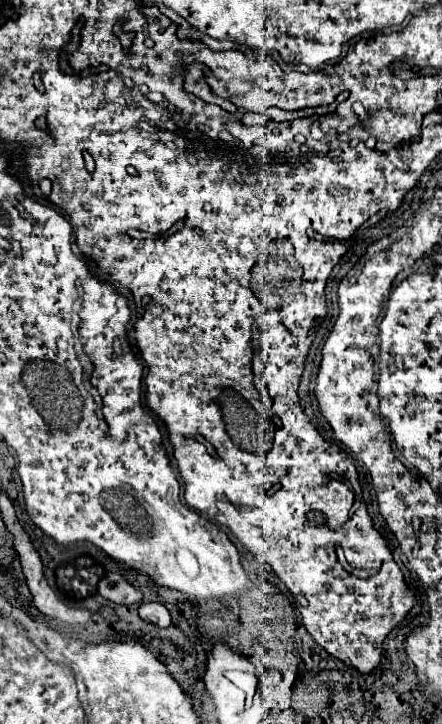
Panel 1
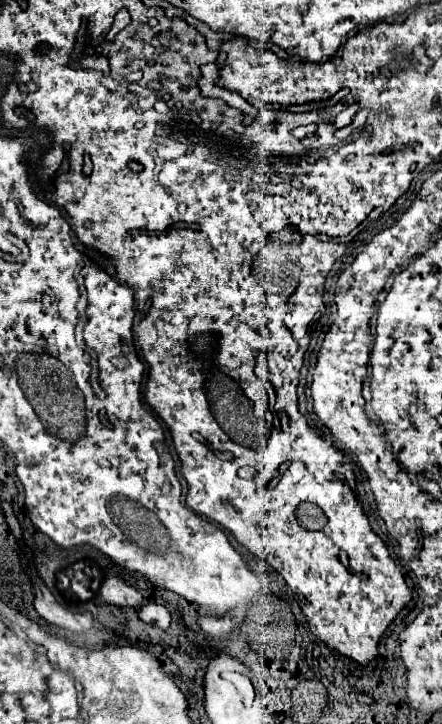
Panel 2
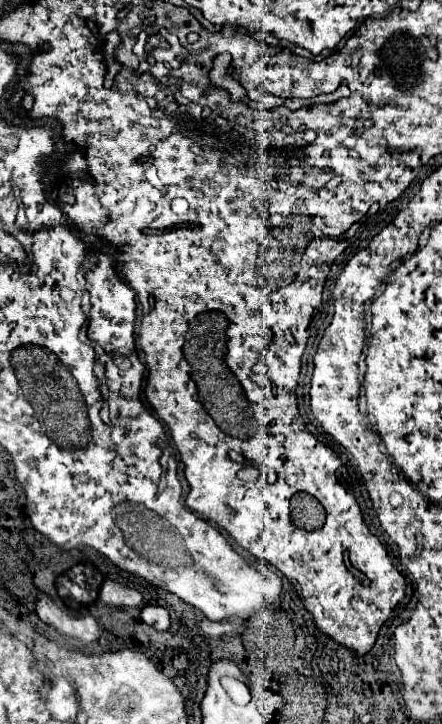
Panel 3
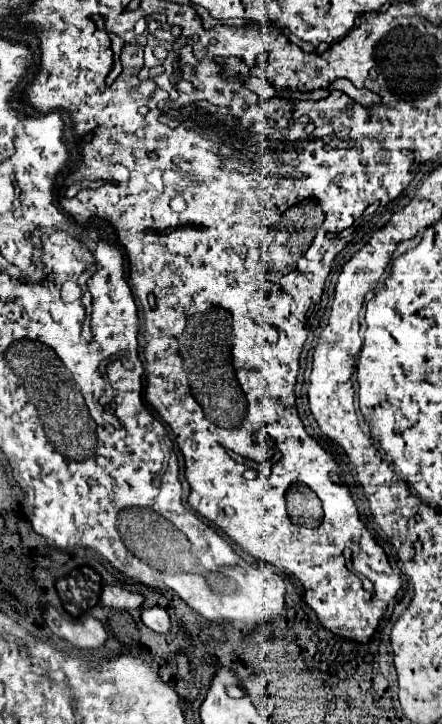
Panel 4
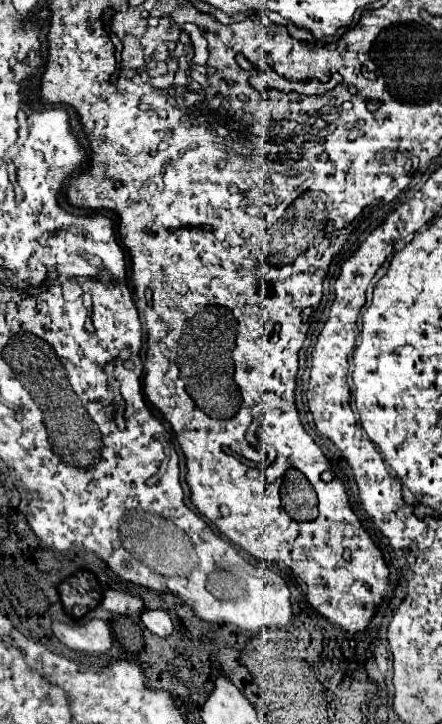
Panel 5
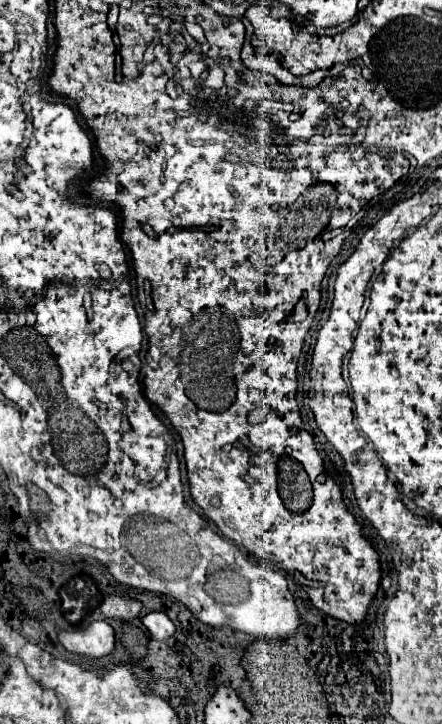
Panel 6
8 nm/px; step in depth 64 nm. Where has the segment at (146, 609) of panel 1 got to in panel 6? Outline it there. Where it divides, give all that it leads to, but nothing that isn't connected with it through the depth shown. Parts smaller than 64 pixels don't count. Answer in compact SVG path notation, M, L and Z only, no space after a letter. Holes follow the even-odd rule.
M150 612L150 614L146 614L144 618L142 618L142 622L144 622L144 626L150 630L150 634L156 638L156 640L160 640L160 642L164 642L164 640L168 640L172 634L174 634L174 624L172 624L172 620L164 614L164 612Z

